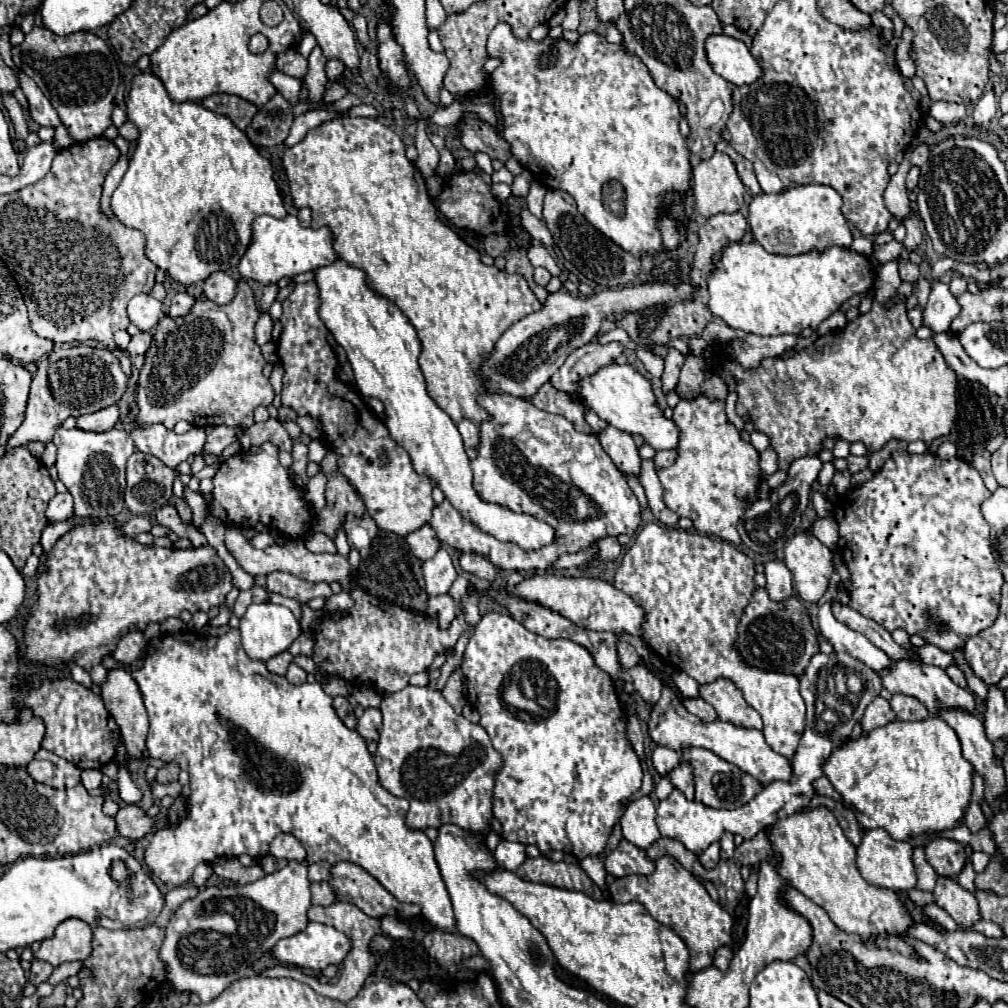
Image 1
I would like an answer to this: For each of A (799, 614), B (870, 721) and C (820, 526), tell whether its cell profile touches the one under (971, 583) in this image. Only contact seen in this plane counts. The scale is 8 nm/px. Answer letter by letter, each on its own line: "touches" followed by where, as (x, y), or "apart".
A: apart
B: apart
C: touches (837, 530)

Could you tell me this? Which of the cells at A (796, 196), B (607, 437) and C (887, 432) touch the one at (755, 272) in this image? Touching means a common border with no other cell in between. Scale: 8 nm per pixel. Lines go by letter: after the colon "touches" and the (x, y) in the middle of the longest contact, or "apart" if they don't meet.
A: touches (801, 253)
B: apart
C: touches (874, 278)

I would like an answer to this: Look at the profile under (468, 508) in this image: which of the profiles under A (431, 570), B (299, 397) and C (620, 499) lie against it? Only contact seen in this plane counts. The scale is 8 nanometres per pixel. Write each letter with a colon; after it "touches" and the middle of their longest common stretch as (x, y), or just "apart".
A: apart
B: touches (407, 454)
C: touches (507, 508)

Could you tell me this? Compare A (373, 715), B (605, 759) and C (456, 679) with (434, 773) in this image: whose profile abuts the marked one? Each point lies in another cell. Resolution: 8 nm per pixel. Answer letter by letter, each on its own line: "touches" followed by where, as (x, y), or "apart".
A: touches (382, 723)
B: touches (499, 767)
C: touches (450, 704)

